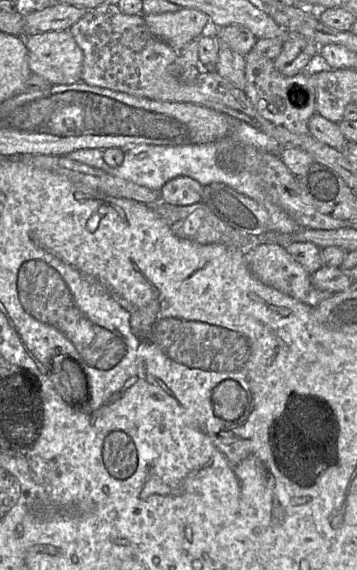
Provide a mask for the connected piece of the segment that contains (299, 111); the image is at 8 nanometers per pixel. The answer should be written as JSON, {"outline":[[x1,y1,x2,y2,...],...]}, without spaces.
{"outline":[[250,51,245,55,245,81,243,92,252,102,257,112,275,125,283,126,296,134,310,134,308,122,316,113,316,88,311,70,307,69,295,76,282,75,268,59]]}

